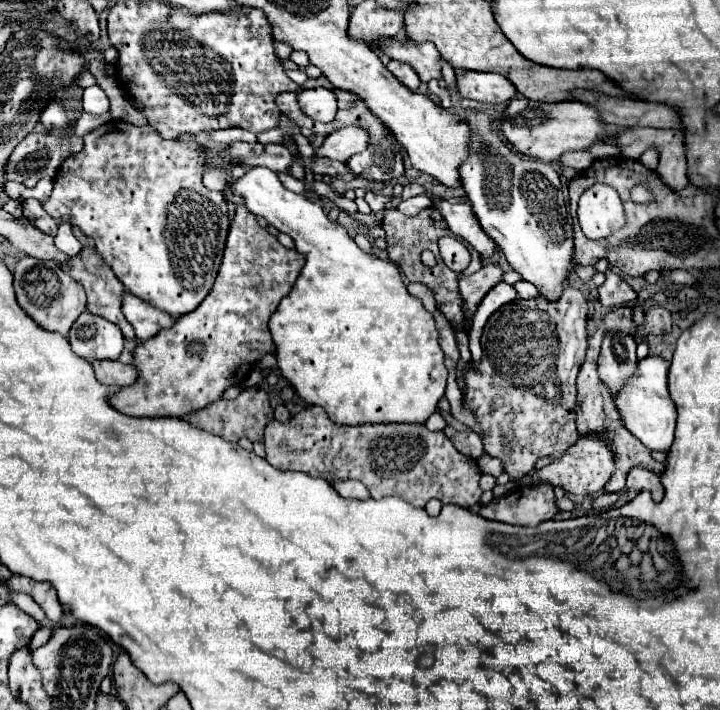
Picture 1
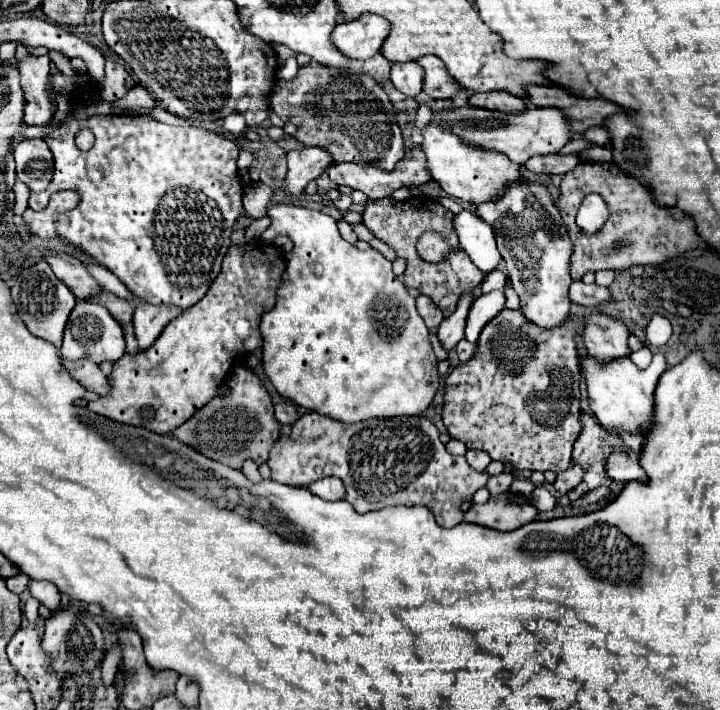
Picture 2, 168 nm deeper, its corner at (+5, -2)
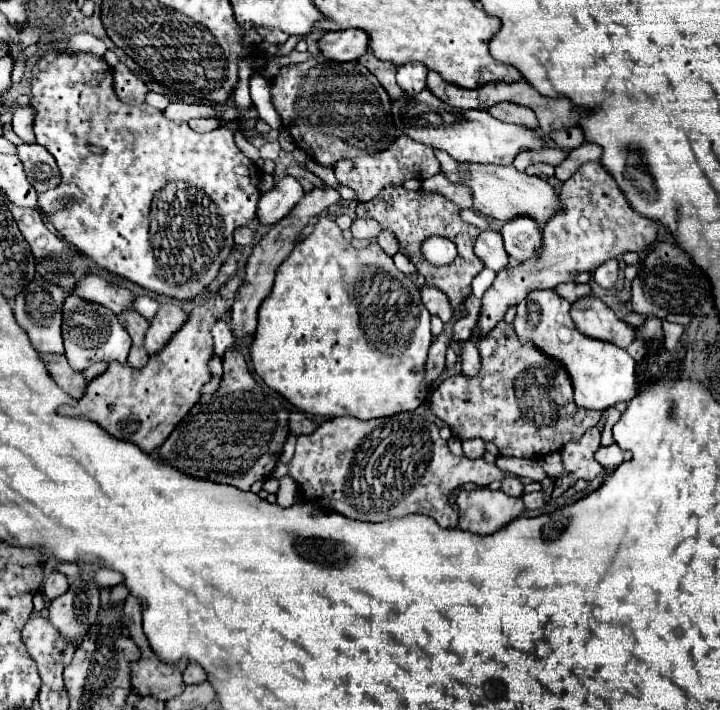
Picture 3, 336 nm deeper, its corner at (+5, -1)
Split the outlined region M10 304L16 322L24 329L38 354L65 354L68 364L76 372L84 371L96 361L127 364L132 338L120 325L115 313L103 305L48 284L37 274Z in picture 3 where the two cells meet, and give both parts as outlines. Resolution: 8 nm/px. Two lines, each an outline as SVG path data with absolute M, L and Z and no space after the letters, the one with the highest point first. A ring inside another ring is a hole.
M35 274L31 284L27 285L19 296L10 304L13 306L14 317L21 329L28 335L29 343L38 354L65 354L61 332L62 307L64 299L70 294L68 290L48 284Z
M70 293L65 297L62 307L61 332L66 359L76 372L84 371L96 361L127 364L132 338L120 325L115 313L103 305Z

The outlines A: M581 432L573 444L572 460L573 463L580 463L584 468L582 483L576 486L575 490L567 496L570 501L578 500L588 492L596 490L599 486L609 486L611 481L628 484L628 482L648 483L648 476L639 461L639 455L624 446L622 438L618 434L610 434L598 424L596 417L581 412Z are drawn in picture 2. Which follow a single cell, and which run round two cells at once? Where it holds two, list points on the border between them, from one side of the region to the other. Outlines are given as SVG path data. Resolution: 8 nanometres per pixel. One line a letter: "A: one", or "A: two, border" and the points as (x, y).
A: two, border (629, 451), (619, 450), (608, 458), (606, 473), (611, 480)

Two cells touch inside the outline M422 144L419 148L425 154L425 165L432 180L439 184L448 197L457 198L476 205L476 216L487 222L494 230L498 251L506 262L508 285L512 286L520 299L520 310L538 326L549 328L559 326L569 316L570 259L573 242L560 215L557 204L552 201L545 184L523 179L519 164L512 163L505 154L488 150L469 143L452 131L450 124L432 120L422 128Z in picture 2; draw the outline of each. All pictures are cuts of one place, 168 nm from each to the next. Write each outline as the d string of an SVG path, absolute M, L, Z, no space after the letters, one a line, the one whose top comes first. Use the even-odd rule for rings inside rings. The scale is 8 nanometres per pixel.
M432 120L422 128L422 144L425 165L432 180L439 184L448 197L472 204L481 204L502 195L511 183L523 181L519 164L512 163L505 154L469 143L452 131L450 124Z
M526 179L511 183L502 195L476 205L476 216L494 230L498 251L506 262L508 285L520 299L520 310L538 326L559 326L569 316L570 259L573 242L545 184Z

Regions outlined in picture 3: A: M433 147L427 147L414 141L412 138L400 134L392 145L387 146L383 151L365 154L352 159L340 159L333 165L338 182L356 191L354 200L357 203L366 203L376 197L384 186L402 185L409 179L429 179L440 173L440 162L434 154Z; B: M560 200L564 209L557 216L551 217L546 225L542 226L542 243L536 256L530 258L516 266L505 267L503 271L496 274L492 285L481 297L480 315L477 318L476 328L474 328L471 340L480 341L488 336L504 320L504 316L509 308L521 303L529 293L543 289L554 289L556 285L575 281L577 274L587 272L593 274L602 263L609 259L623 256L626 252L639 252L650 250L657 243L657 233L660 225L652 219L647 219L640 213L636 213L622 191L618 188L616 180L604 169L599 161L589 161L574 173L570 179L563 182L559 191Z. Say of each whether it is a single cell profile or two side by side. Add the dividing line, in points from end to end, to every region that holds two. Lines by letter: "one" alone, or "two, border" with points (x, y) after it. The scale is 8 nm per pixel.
A: one
B: one

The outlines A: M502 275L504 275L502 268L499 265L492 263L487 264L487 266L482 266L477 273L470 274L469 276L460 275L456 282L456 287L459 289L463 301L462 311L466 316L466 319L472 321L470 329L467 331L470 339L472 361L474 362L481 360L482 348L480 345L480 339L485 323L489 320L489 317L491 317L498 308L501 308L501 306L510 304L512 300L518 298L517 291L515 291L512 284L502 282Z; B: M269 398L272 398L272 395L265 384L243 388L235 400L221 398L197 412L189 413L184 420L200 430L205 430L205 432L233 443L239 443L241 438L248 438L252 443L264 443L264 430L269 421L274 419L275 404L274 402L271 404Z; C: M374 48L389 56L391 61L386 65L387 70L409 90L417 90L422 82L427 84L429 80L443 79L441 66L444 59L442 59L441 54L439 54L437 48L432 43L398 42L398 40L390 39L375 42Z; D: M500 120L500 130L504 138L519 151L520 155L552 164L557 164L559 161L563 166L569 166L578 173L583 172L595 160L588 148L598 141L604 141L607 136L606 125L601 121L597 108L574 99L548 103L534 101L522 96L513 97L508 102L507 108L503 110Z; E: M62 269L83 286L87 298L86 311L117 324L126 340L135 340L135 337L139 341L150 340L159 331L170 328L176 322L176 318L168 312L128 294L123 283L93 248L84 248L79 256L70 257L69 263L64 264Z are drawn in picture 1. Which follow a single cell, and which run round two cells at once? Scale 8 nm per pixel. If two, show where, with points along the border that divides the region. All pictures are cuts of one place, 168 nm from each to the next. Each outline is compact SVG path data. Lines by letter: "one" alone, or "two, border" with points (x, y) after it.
A: two, border (501, 281), (480, 300), (471, 319)
B: one
C: two, border (391, 60), (397, 59), (407, 63), (416, 72), (421, 82)
D: two, border (587, 150), (565, 151), (559, 160)
E: two, border (126, 292), (121, 300), (121, 310), (136, 336)

